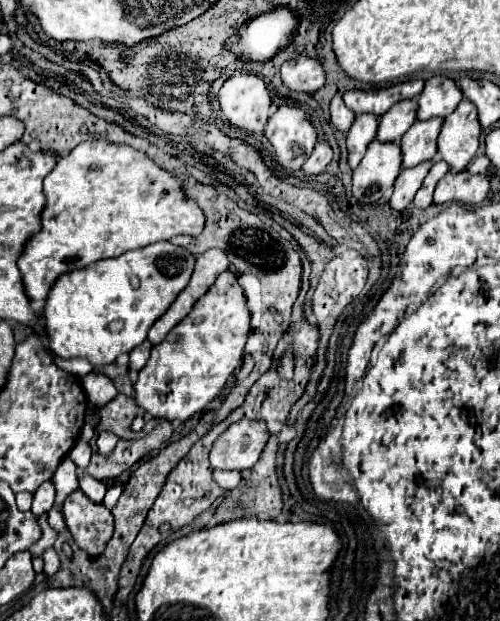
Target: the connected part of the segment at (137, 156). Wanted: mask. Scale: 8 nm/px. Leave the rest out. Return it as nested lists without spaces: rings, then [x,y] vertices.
[[[108,140],[82,142],[66,158],[60,158],[56,168],[44,178],[44,194],[48,202],[42,212],[42,230],[28,240],[18,260],[26,294],[32,300],[44,300],[54,282],[74,268],[86,268],[96,260],[114,258],[128,250],[144,248],[160,240],[170,240],[178,234],[198,236],[206,222],[204,212],[194,198],[184,194],[182,184],[174,174],[158,168],[158,164],[144,156],[144,152],[126,144],[112,144]]]

